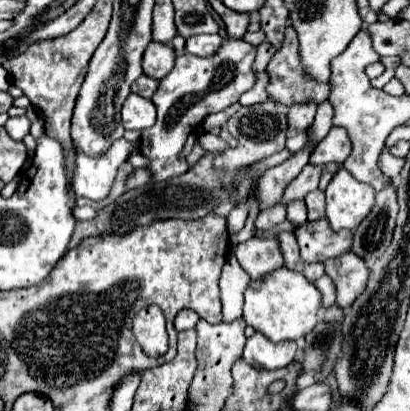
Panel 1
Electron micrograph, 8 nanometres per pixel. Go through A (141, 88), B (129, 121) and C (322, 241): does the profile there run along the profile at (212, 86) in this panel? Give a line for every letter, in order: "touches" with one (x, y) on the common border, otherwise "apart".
A: touches (155, 90)
B: touches (156, 115)
C: apart

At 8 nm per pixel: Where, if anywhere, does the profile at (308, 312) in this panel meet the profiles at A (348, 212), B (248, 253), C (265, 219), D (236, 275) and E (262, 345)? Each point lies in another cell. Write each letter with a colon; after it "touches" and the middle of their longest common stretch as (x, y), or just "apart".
A: apart
B: touches (267, 274)
C: apart
D: touches (243, 298)
E: touches (272, 340)

